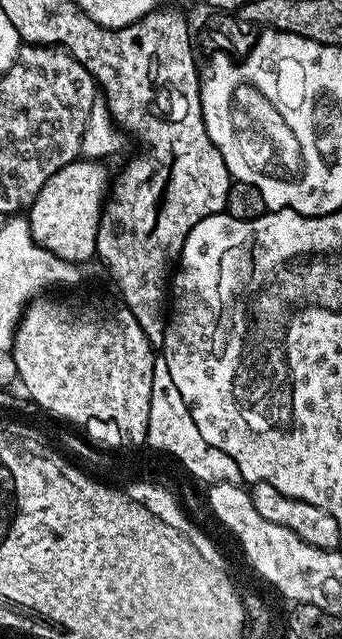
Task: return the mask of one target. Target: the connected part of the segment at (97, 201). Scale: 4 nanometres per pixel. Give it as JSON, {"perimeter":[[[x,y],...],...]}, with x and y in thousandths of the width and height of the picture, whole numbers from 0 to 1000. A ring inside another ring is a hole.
{"perimeter":[[[234,246],[216,255],[167,264],[91,316],[91,368],[123,387],[143,390],[143,396],[234,415],[251,413],[251,405],[281,404],[284,358],[319,293],[319,274],[313,280],[313,268],[301,261],[310,260],[298,254]]]}

